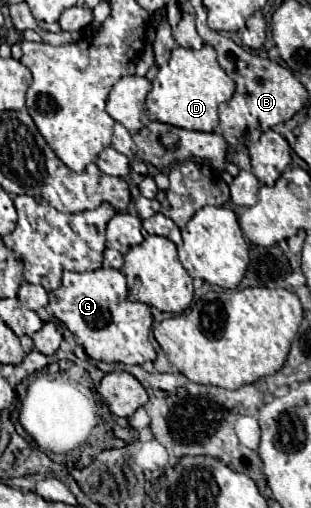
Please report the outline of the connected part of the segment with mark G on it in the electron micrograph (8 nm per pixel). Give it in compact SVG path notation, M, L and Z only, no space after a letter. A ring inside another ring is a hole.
M92 270L92 272L64 272L62 286L54 292L50 292L48 310L52 316L56 316L66 328L72 332L76 344L80 344L86 354L94 360L102 362L122 362L122 364L144 364L146 360L156 358L156 350L150 342L153 317L150 314L150 306L142 302L128 300L128 288L126 278L120 270Z

